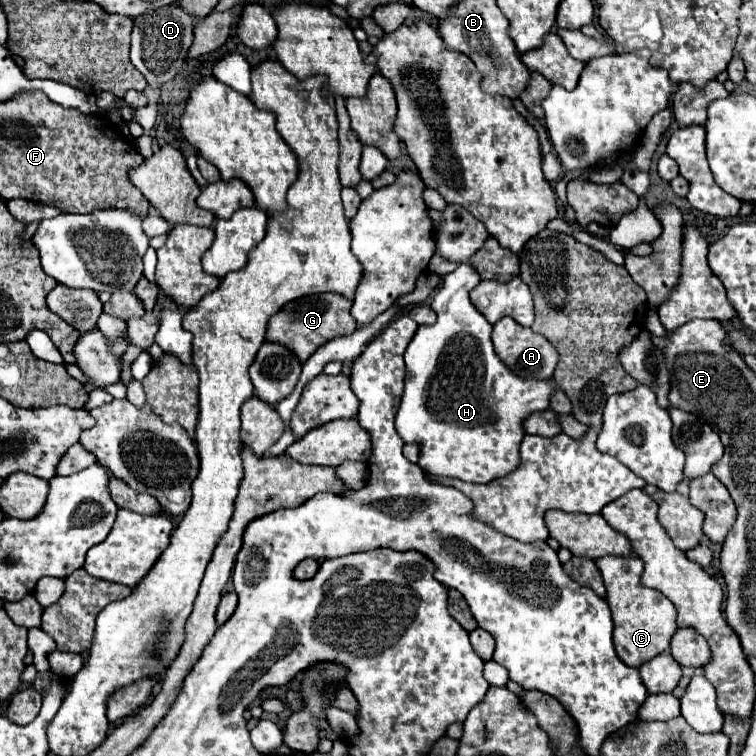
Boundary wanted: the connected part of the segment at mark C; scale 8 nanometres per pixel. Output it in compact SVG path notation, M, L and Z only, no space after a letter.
M635 555L631 557L601 557L595 561L607 589L607 605L613 613L613 643L619 659L629 667L641 667L649 659L657 657L665 649L669 649L669 641L677 631L675 623L675 605L659 591L641 585L643 561Z

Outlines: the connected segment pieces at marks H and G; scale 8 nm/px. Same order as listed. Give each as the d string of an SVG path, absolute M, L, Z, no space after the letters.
M463 263L459 265L453 273L445 275L443 277L443 283L441 283L441 289L435 293L433 297L433 311L437 313L437 321L433 325L421 325L415 333L415 337L411 339L407 351L405 351L405 365L407 365L407 371L405 371L405 393L403 393L403 399L401 399L401 407L397 411L397 419L395 419L395 427L397 427L397 433L401 435L401 439L405 443L417 443L419 445L419 467L429 473L429 475L435 475L435 477L457 477L461 481L469 481L469 483L489 483L493 479L499 479L499 477L505 477L509 475L511 471L515 471L515 467L519 465L519 445L521 445L521 439L525 437L525 429L523 429L523 423L525 419L535 413L535 411L545 411L549 409L549 399L553 395L553 391L557 389L555 387L555 381L529 381L529 379L521 379L517 377L495 353L493 349L493 343L491 343L491 331L493 331L493 325L473 307L471 299L469 299L469 291L473 287L477 287L481 281L479 273L469 265L469 263Z
M321 293L321 295L309 295L301 297L289 305L283 307L277 315L269 319L269 329L267 329L267 341L283 343L287 349L291 349L301 363L307 361L313 351L321 345L325 345L329 339L349 335L355 331L357 323L351 317L351 299L345 299L345 295L337 293Z

